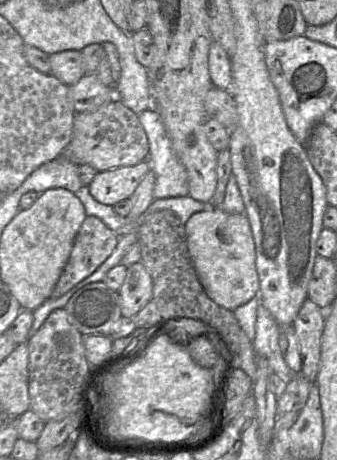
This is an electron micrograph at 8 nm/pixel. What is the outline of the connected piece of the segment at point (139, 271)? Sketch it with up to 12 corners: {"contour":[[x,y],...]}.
{"contour":[[142,262],[127,267],[119,290],[123,317],[152,300],[153,281]]}

